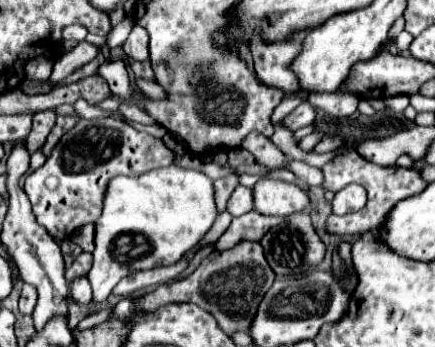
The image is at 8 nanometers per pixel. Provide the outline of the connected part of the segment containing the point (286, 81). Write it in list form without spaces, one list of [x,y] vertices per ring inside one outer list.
[[[308,31],[294,35],[294,39],[284,43],[262,43],[260,39],[252,39],[250,51],[254,55],[254,69],[256,75],[272,87],[280,87],[286,93],[298,91],[298,81],[294,73],[288,69],[290,59],[294,59],[300,53],[300,43],[306,37]]]

